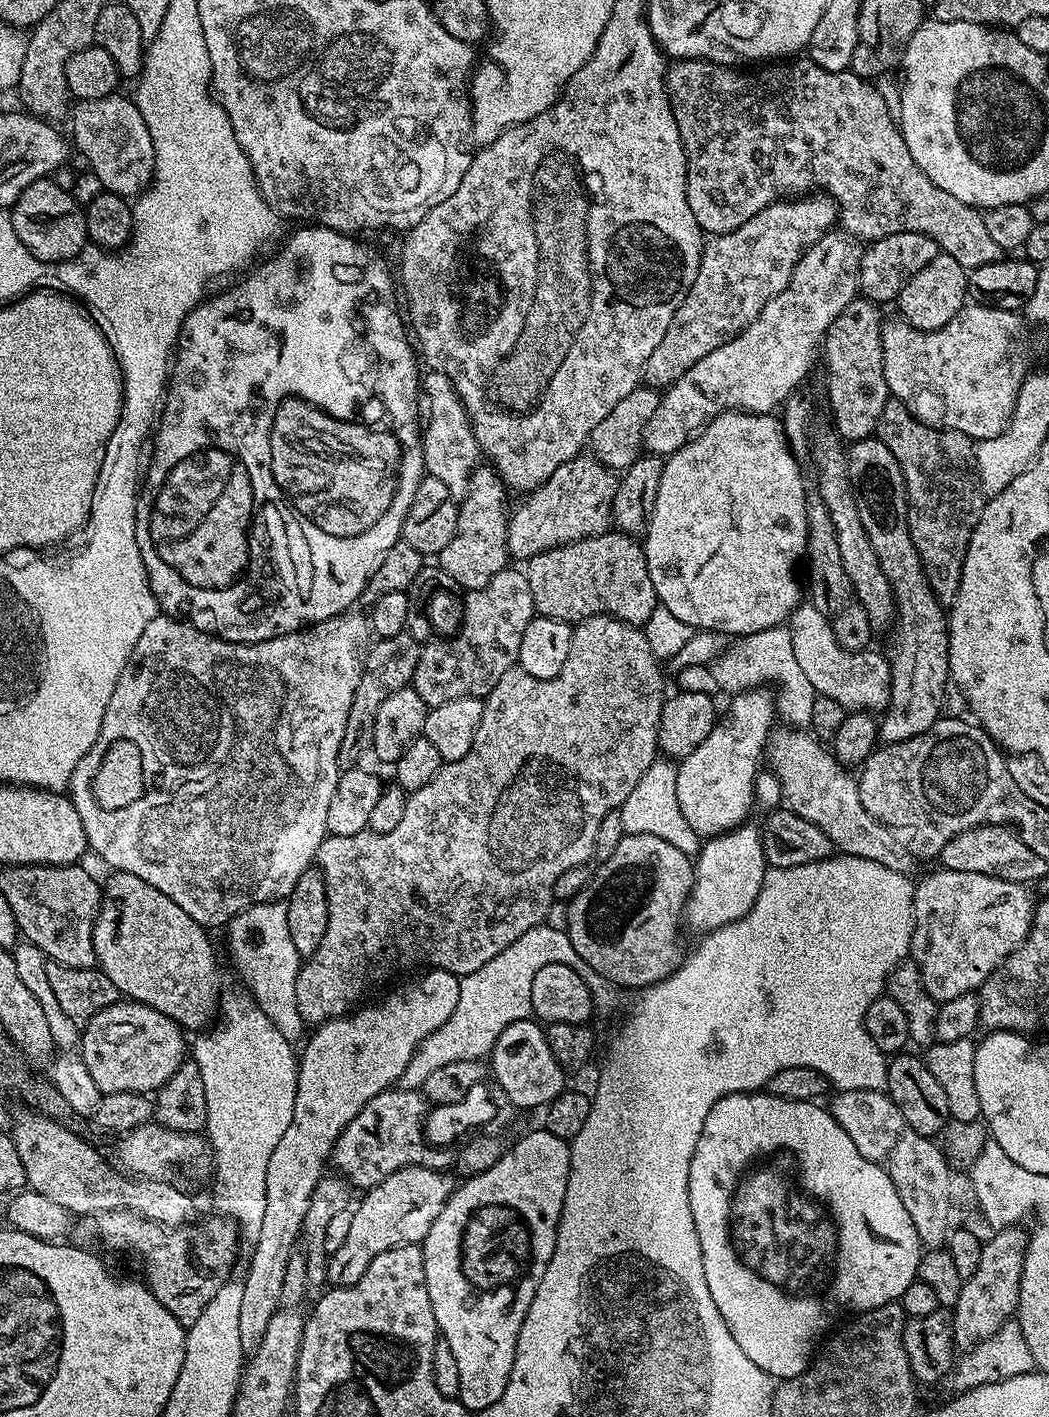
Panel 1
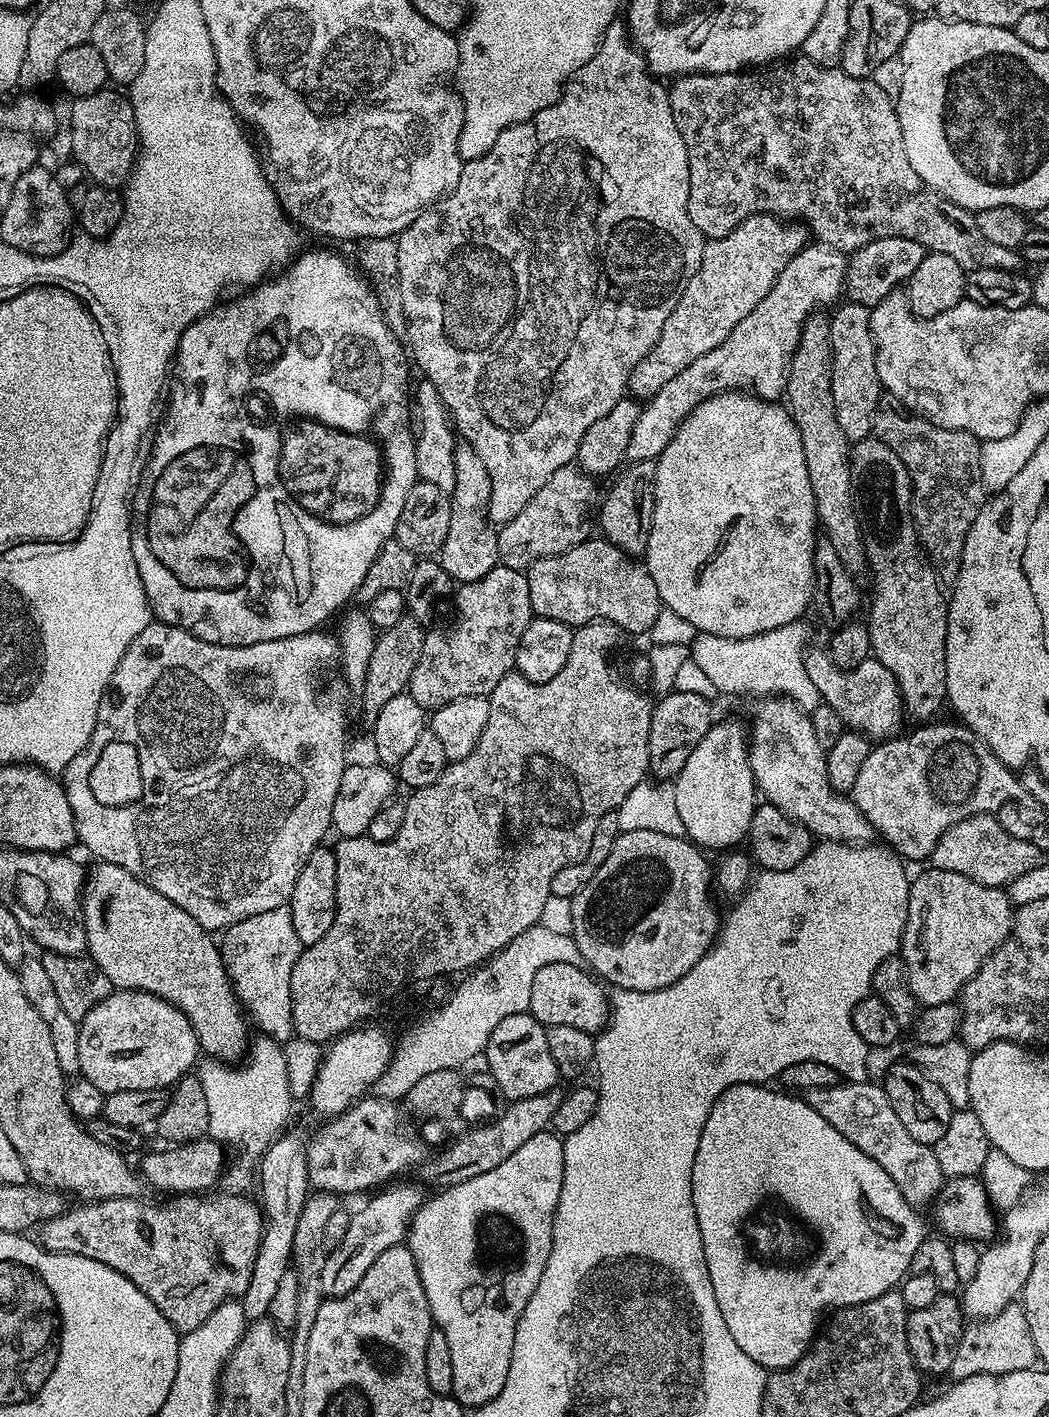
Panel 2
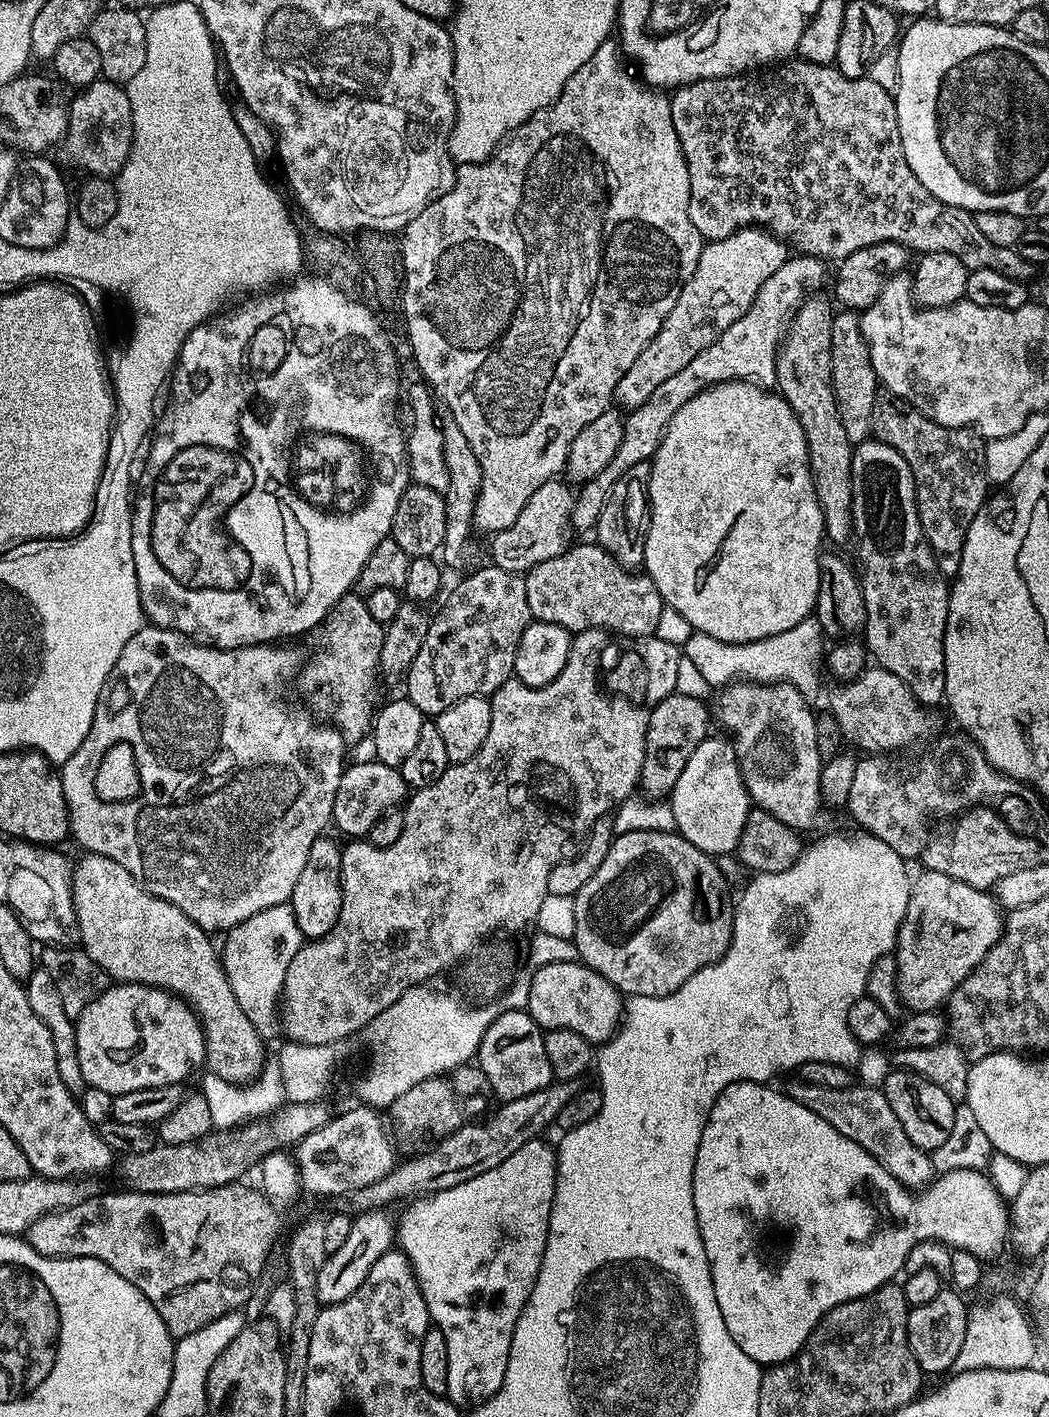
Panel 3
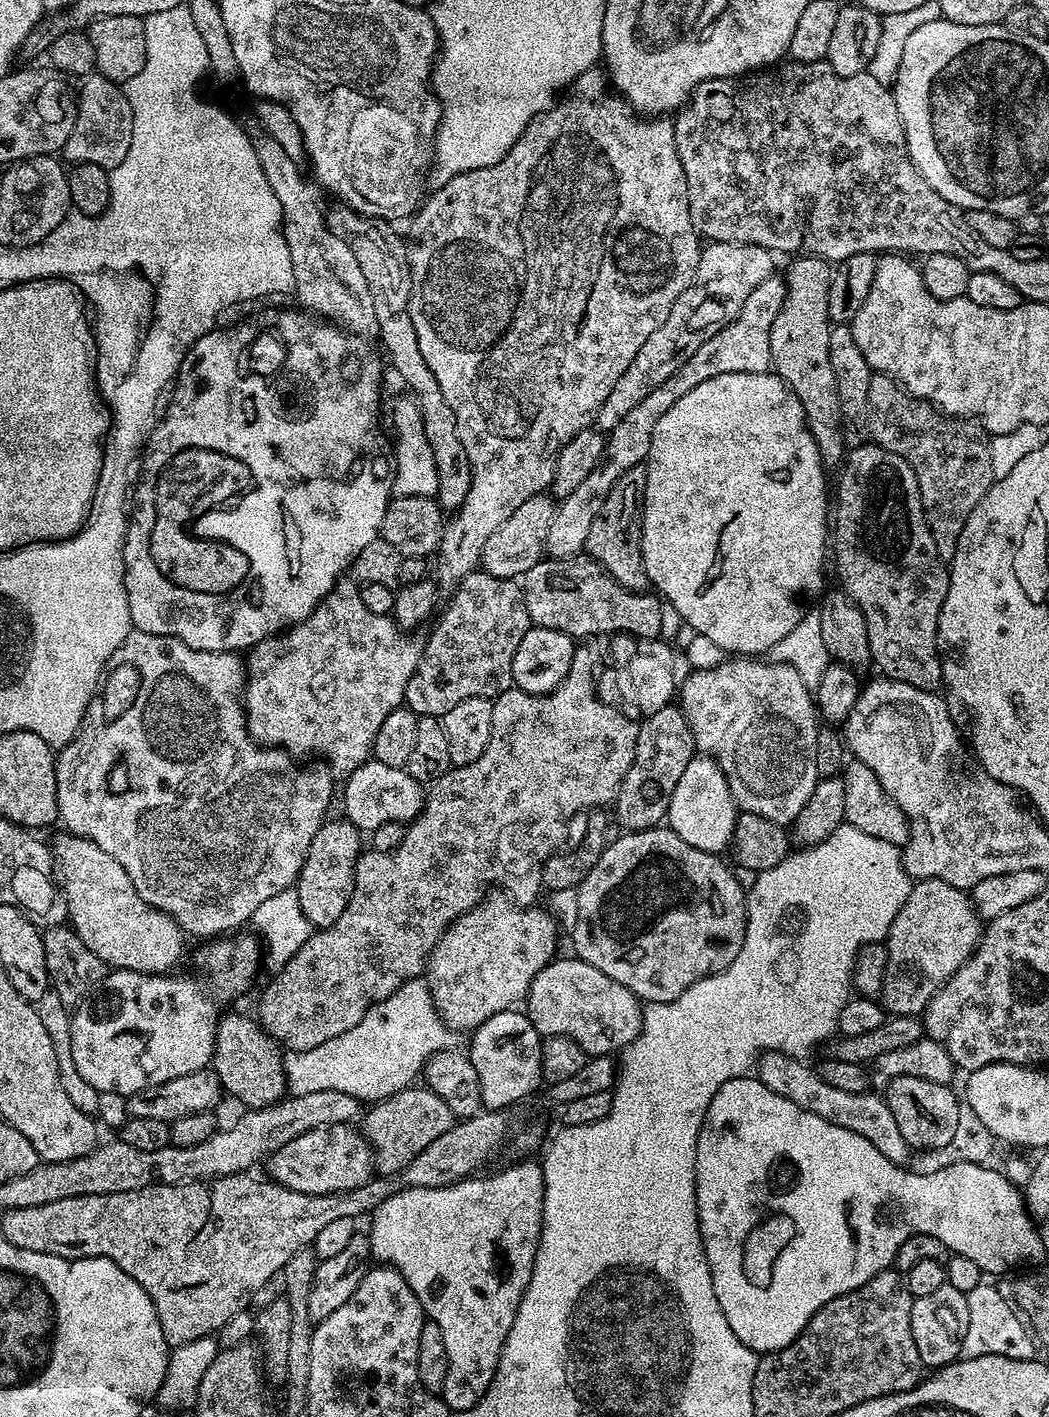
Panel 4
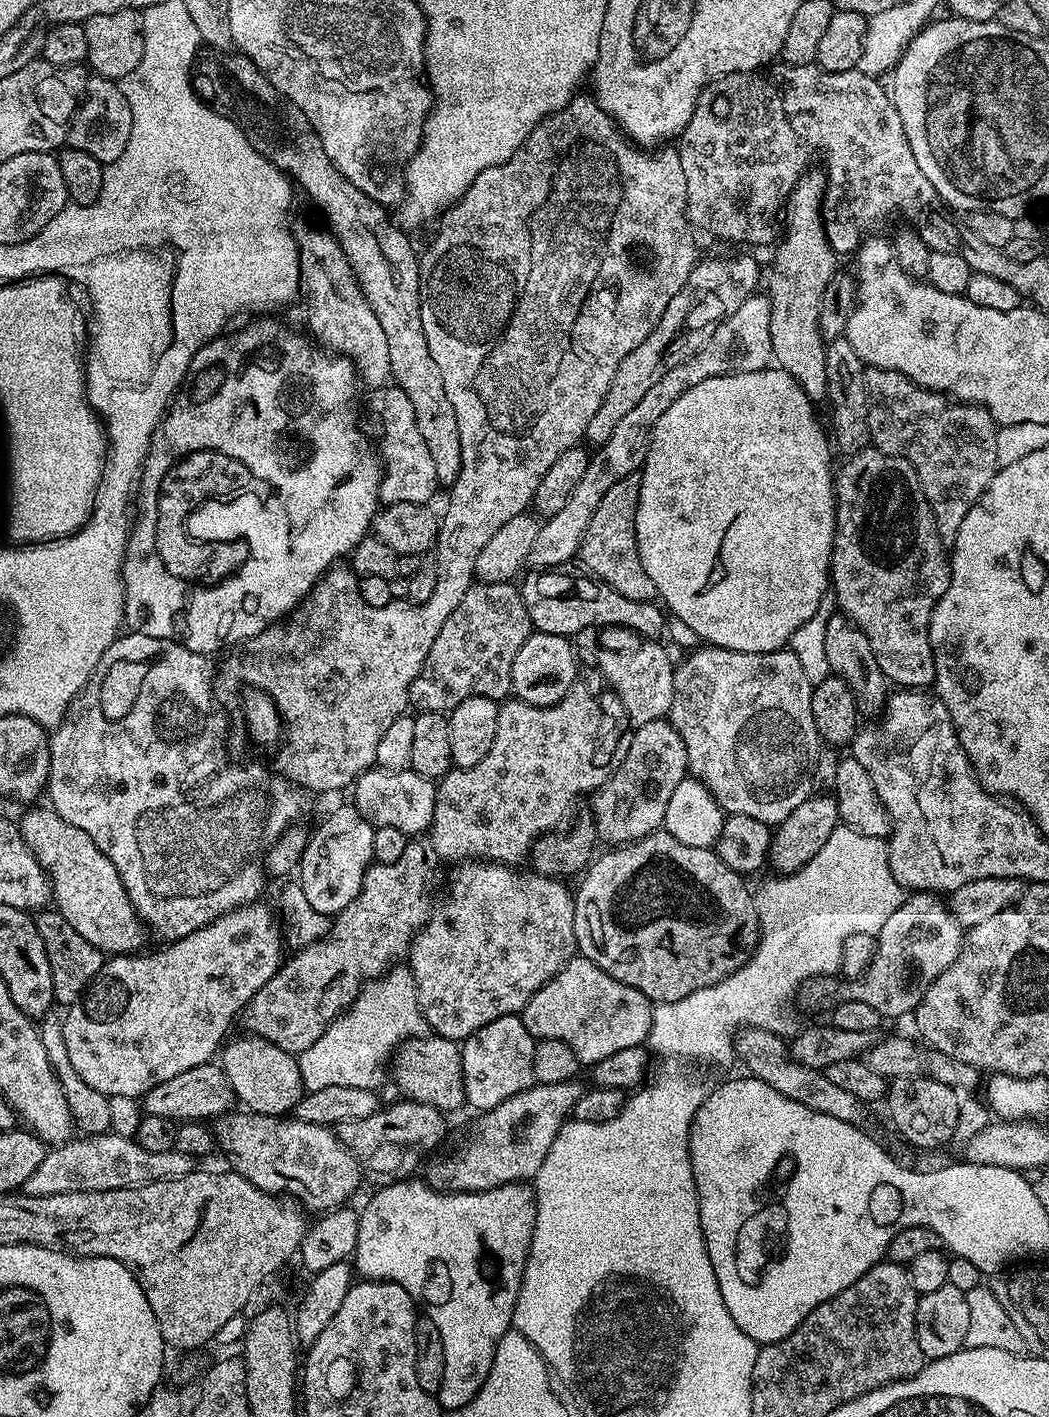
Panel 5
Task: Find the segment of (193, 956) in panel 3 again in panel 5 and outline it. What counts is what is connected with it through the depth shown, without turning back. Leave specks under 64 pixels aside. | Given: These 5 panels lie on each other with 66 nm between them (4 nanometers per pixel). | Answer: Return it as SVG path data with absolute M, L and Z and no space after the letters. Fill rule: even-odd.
M40 806L25 811L29 812L18 820L18 827L26 846L48 876L55 911L60 912L90 946L109 957L139 953L143 949L140 947L144 944L146 925L134 910L114 862L98 850L94 838L90 838L86 830L70 826L70 822L53 812L51 807L36 807ZM240 1034L237 1040L229 1039L223 1045L218 1063L232 1087L232 1095L245 1104L249 1113L257 1116L287 1117L305 1094L300 1080L300 1061L295 1055L261 1036Z

